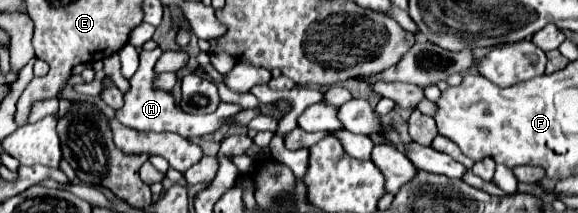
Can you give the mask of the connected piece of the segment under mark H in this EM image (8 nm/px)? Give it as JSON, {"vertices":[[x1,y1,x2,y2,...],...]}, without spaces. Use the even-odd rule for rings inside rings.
{"vertices":[[141,49,141,65,135,72,135,75,129,79,129,91,125,93,125,103,121,109,115,111,115,117,125,125,125,127,131,127,131,129,137,129,137,131,173,131,173,133,181,133,183,137,187,139,193,139,193,137,201,137,201,135,207,135,207,133,213,133,217,131,225,119,229,119,231,115,239,113,241,111,241,105,233,105,233,103,223,103,223,111,215,111,211,115,189,115,181,109,181,105,175,103,175,97,171,91,163,91,163,89,157,89,155,87,155,79,157,79,157,73,155,73,155,63,159,61,161,57,161,49,153,49,153,51,145,51]]}

